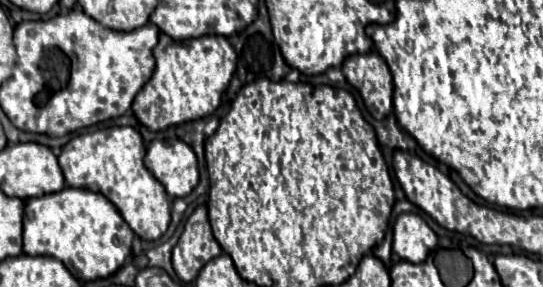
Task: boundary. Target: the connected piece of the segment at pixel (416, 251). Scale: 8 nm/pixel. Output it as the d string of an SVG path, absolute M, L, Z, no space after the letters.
M400 214L394 222L392 250L408 262L424 262L430 250L434 250L438 238L434 230L418 214Z

